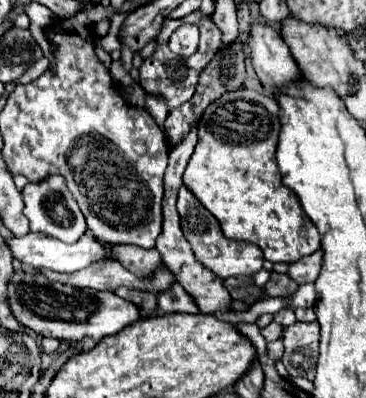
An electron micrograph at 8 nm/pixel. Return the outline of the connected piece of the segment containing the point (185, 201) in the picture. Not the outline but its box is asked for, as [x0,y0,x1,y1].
[177,186,263,278]

